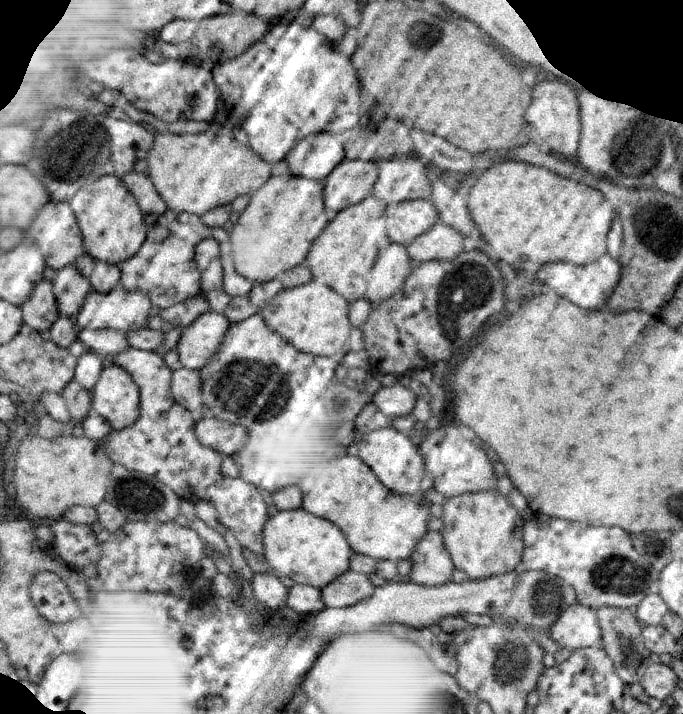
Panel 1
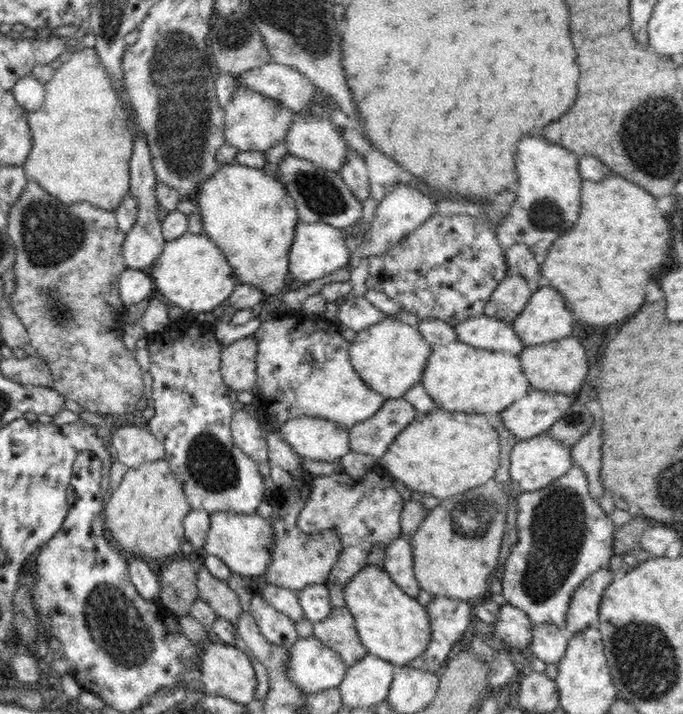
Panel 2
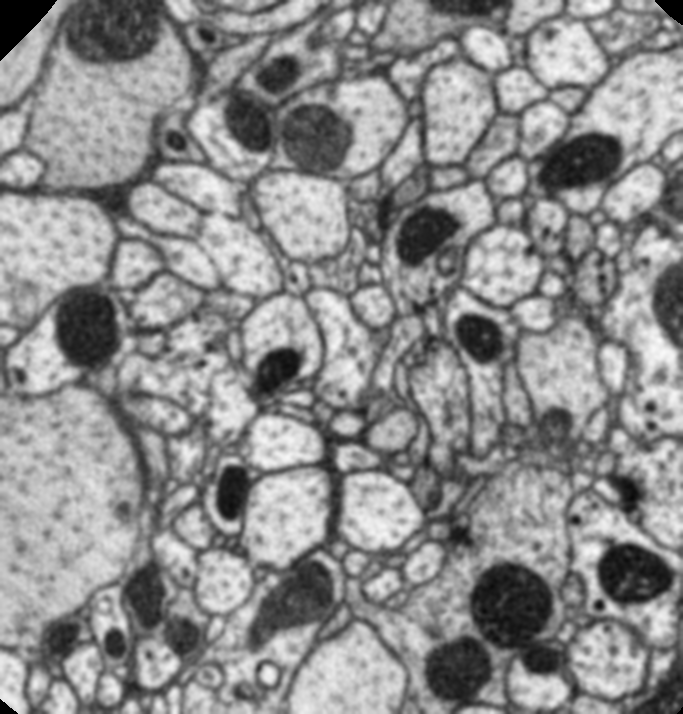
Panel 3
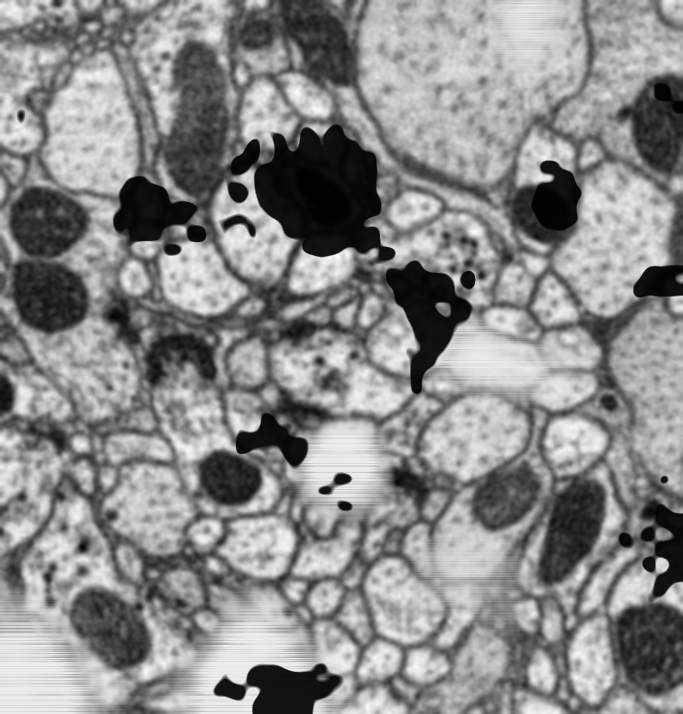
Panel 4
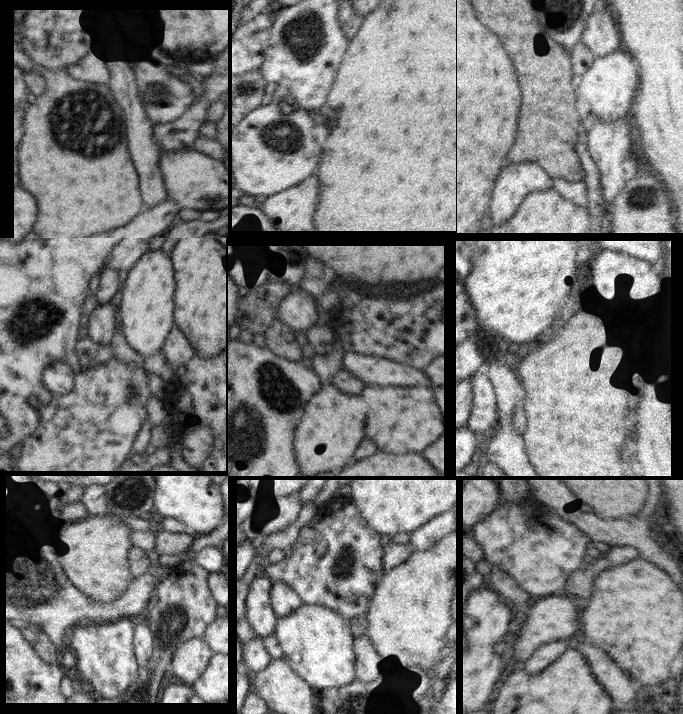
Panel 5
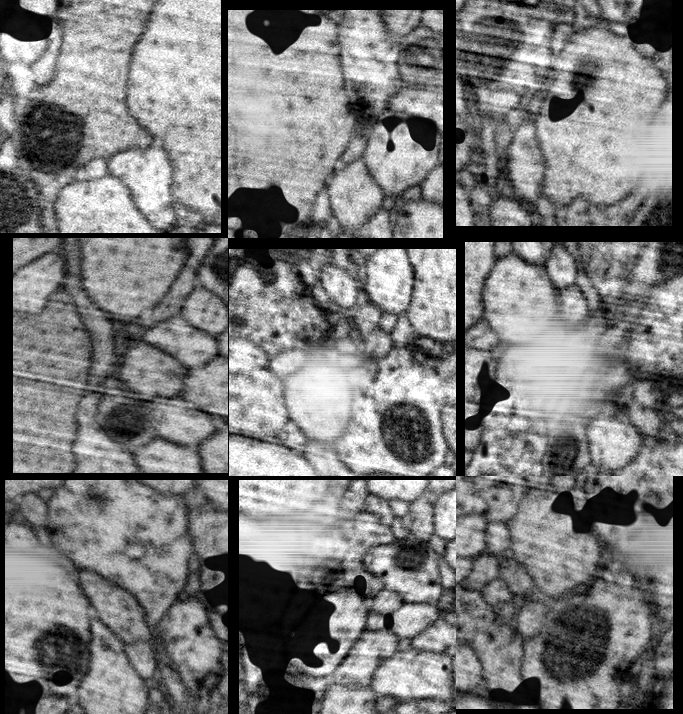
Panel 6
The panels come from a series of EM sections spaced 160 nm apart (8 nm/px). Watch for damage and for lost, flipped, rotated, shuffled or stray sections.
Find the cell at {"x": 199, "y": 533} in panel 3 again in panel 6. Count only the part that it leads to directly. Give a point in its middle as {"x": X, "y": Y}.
{"x": 353, "y": 197}

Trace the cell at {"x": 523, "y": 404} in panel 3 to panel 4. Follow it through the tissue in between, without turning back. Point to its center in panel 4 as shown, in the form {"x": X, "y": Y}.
{"x": 120, "y": 448}

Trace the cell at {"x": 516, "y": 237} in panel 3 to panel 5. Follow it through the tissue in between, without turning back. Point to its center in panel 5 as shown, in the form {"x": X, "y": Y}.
{"x": 180, "y": 492}

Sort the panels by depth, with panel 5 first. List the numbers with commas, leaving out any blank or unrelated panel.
5, 1, 6, 2, 4, 3

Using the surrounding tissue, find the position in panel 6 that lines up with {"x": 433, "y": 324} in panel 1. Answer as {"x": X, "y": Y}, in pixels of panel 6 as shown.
{"x": 271, "y": 305}

